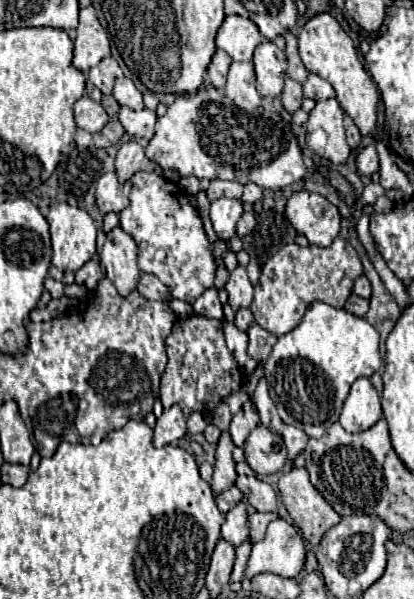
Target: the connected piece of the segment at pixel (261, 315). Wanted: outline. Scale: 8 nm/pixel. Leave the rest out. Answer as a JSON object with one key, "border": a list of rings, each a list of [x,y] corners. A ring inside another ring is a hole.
{"border":[[[340,236],[334,238],[328,248],[302,248],[298,244],[286,244],[262,266],[262,276],[258,286],[254,288],[250,310],[256,318],[256,324],[276,336],[282,336],[298,326],[304,310],[314,300],[324,302],[332,308],[342,308],[352,294],[352,284],[358,276],[362,276],[360,258],[352,244]]]}

